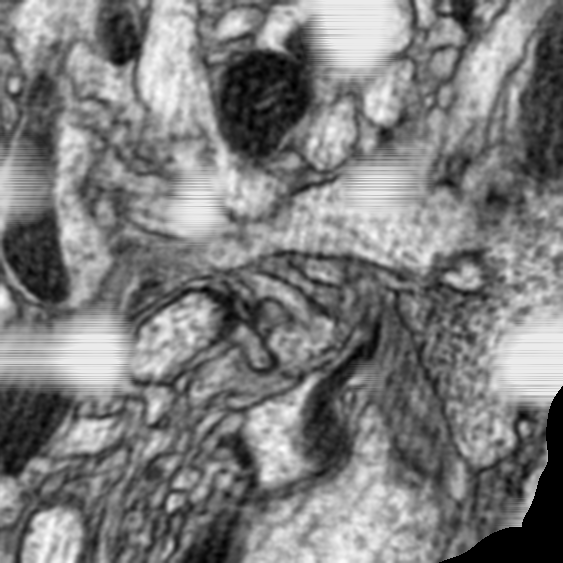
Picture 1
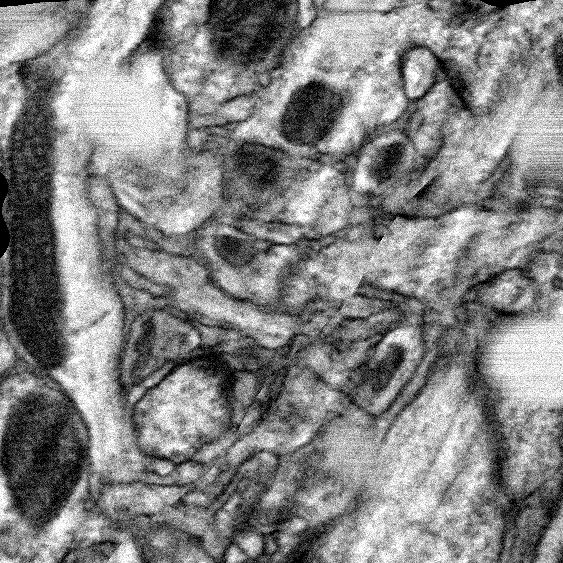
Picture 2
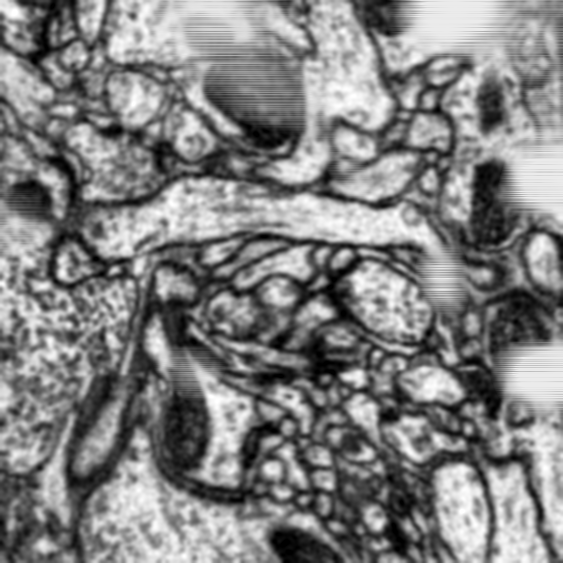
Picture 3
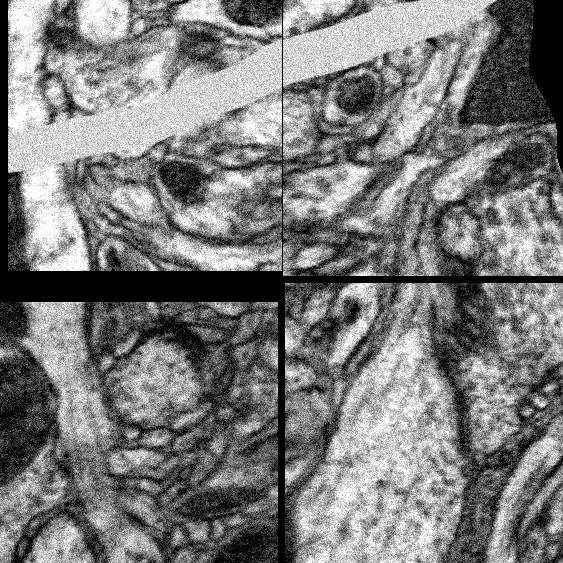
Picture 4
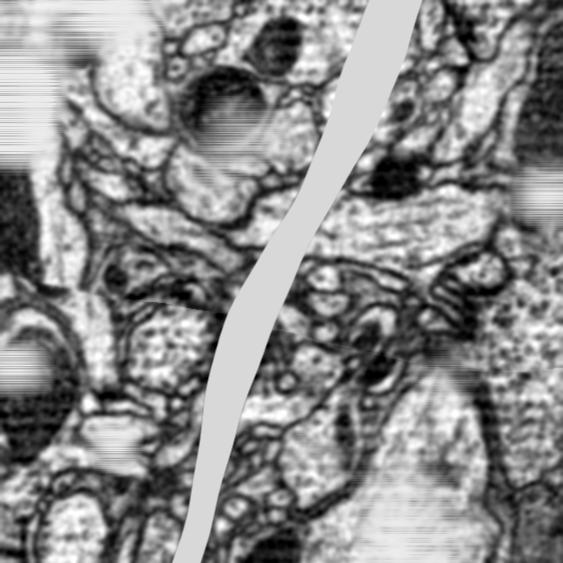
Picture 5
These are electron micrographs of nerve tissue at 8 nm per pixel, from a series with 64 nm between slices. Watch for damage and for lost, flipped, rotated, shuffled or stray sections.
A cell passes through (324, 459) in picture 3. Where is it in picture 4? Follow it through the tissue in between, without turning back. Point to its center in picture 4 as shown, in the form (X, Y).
(198, 531)

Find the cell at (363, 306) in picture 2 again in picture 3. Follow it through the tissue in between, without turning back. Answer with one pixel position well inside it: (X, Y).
(216, 253)

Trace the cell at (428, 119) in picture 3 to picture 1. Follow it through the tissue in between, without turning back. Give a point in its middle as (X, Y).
(113, 174)

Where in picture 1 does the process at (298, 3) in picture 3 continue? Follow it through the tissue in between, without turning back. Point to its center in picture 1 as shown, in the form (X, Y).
(207, 23)

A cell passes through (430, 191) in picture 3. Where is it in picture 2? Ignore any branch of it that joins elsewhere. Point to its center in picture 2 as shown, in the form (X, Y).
(99, 191)

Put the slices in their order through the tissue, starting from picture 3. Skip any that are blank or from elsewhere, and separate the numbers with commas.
3, 1, 5, 2, 4

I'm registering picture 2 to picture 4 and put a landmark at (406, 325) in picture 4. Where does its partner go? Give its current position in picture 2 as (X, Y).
(451, 363)

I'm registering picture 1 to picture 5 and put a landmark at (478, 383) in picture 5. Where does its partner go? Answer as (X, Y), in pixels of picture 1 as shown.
(439, 376)

